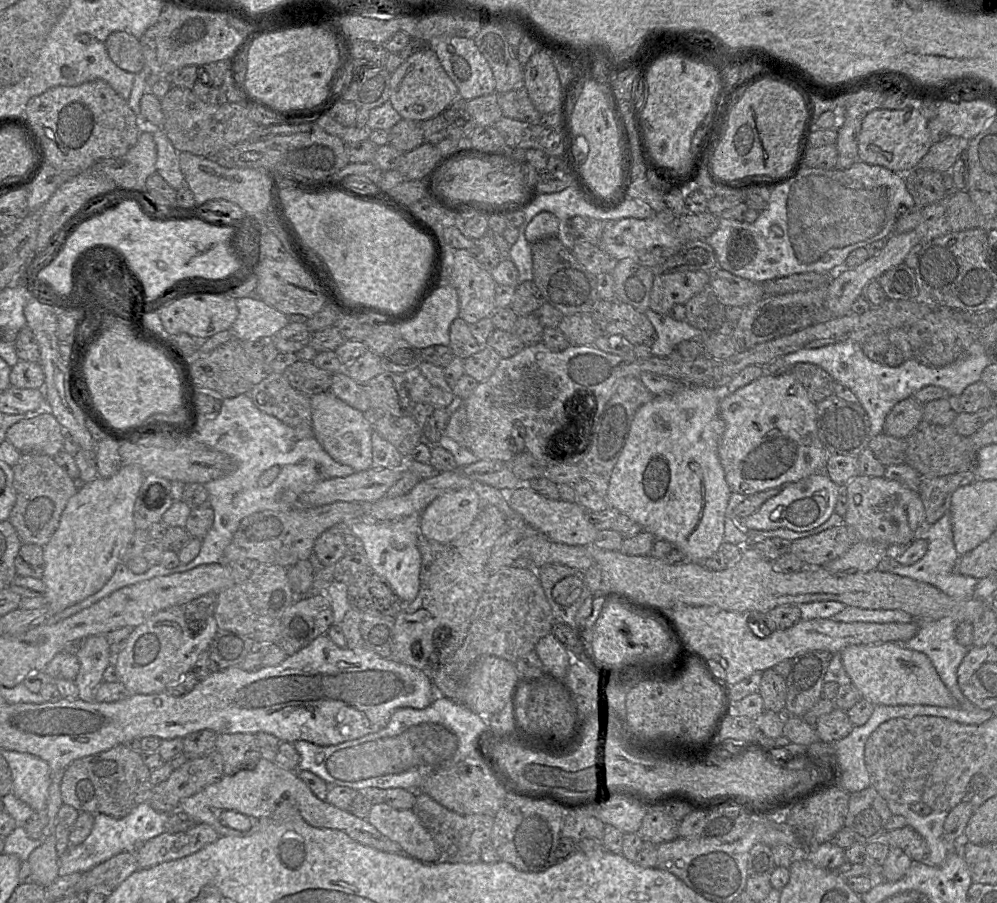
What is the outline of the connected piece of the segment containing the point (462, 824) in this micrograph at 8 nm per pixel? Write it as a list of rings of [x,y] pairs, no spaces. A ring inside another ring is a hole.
[[[417,793],[413,806],[423,826],[431,834],[440,852],[439,861],[474,863],[481,861],[481,845],[490,840],[494,817],[486,814],[462,815],[436,802],[424,793]]]

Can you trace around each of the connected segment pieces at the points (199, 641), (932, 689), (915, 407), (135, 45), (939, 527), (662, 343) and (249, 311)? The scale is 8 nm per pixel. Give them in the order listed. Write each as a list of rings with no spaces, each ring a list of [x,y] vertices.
[[[172,606],[155,613],[146,622],[133,629],[125,647],[115,655],[113,664],[117,670],[118,682],[122,683],[131,694],[156,694],[166,691],[192,671],[199,656],[209,647],[218,631],[215,618],[210,616],[206,619],[204,630],[194,634],[188,628],[183,606]]]
[[[902,643],[850,645],[841,652],[843,667],[862,698],[876,705],[929,705],[955,708],[959,702],[946,688],[931,660]]]
[[[913,397],[899,401],[886,416],[883,432],[896,438],[906,438],[922,421],[922,405]]]
[[[113,32],[104,42],[111,60],[122,70],[137,74],[145,71],[140,40],[127,32]]]
[[[946,513],[936,523],[930,526],[925,526],[918,536],[923,536],[928,542],[928,549],[923,558],[912,565],[903,566],[897,563],[896,554],[891,553],[879,563],[877,570],[881,572],[890,572],[930,584],[950,597],[958,599],[971,599],[975,597],[975,588],[979,580],[956,572],[956,563],[960,555],[956,551],[953,541],[953,529],[950,513]]]
[[[650,308],[644,314],[656,331],[656,340],[651,346],[653,356],[669,357],[679,343],[701,338],[707,333],[692,327],[686,320],[676,321],[667,314],[656,313]]]
[[[236,299],[238,317],[232,329],[241,342],[259,338],[272,339],[289,324],[289,317],[271,307],[262,299]]]

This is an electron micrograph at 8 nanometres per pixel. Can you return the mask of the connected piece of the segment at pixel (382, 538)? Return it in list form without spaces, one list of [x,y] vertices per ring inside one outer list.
[[[415,514],[391,522],[354,521],[350,534],[358,537],[364,547],[369,568],[385,578],[404,602],[412,602],[420,588],[421,553],[418,549],[421,514]]]

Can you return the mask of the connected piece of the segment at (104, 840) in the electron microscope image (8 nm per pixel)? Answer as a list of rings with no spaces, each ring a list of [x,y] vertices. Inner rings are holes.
[[[149,802],[141,803],[120,819],[105,814],[95,814],[93,828],[85,841],[77,846],[69,846],[61,855],[59,876],[75,872],[85,873],[124,851],[135,853],[139,846],[166,832],[166,823],[170,814],[154,810]]]

